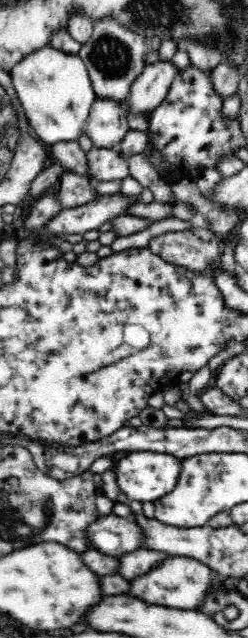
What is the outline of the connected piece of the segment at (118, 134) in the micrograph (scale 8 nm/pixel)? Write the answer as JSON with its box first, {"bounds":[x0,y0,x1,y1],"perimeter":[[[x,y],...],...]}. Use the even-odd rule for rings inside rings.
{"bounds":[85,96,129,148],"perimeter":[[[96,96],[85,129],[93,141],[93,147],[112,148],[129,131],[127,111],[121,105],[117,100]]]}

